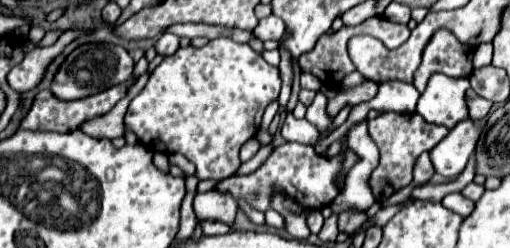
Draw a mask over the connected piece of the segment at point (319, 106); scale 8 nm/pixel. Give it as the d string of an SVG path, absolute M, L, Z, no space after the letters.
M316 92L316 98L306 112L306 120L316 124L318 130L326 130L332 124L332 118L328 118L328 114L326 114L326 102L328 102L328 98L322 92Z

